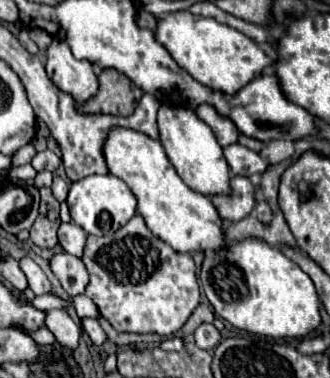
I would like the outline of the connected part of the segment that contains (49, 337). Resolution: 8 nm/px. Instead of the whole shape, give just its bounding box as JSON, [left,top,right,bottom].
[27,328,55,346]

